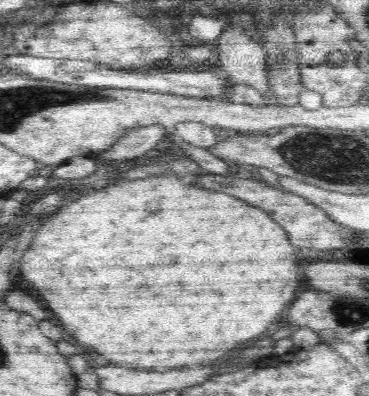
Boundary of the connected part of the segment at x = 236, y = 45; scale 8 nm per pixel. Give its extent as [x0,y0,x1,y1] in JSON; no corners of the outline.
[213,25,274,97]

